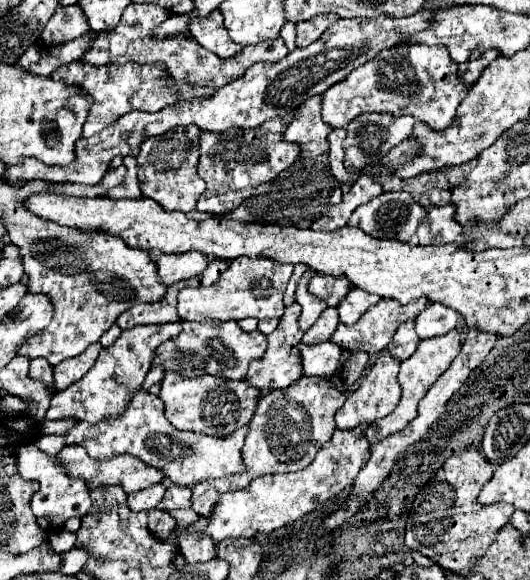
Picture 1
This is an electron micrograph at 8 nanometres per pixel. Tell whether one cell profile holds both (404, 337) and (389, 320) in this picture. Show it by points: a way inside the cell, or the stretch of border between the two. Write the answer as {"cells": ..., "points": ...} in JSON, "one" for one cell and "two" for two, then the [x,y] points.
{"cells":"two","points":[[385,353],[385,350],[388,348],[388,345],[392,340],[393,334],[396,332],[396,329],[402,323],[405,323],[409,320],[413,320]]}

